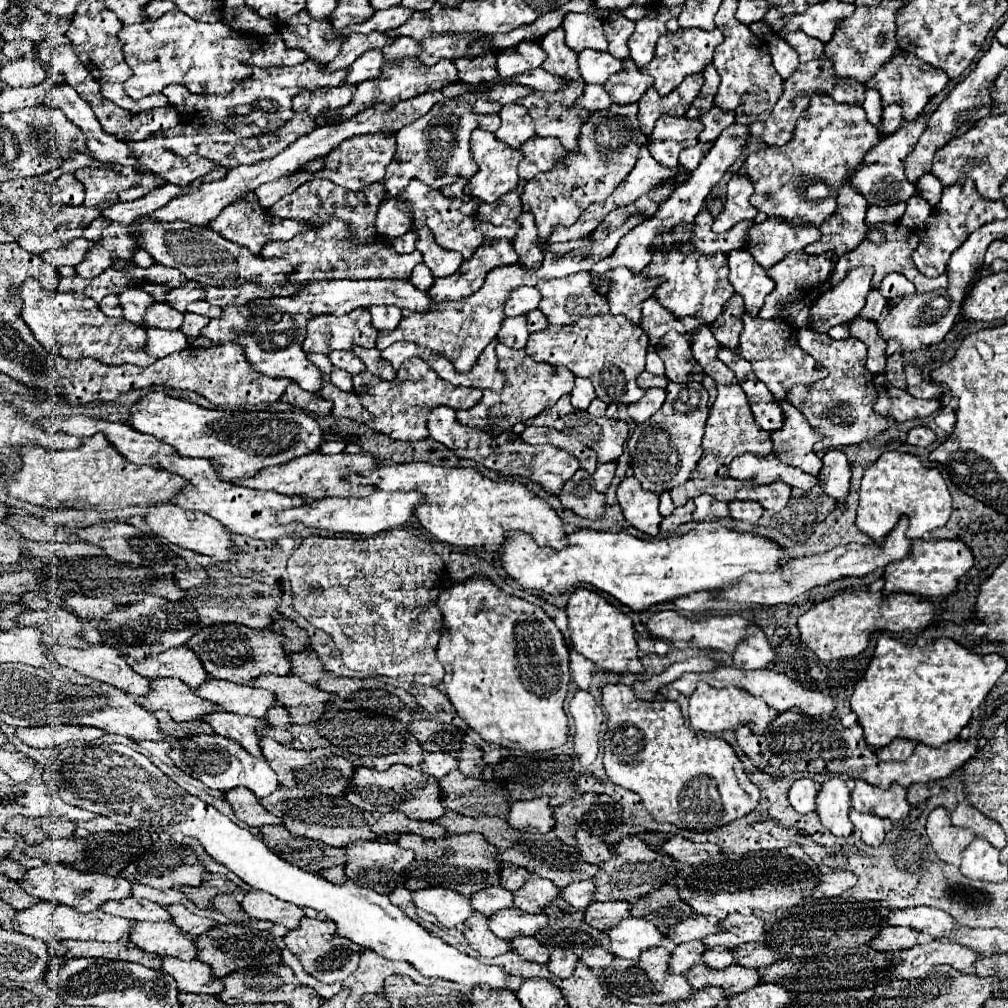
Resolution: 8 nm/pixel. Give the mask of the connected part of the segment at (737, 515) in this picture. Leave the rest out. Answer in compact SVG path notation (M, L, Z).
M734 502L734 504L728 504L728 508L730 508L730 516L734 520L742 520L742 522L750 522L750 524L756 524L764 512L760 504L738 504L738 502Z

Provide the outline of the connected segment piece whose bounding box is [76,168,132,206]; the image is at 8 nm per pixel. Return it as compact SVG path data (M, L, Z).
M84 168L76 172L76 178L86 186L84 206L96 206L98 198L108 198L110 194L129 189L132 184L120 172L100 170L100 168Z

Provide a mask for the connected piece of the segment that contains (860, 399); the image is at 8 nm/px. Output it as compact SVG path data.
M800 328L798 344L804 348L820 366L828 368L828 376L812 386L794 386L790 388L786 400L796 406L802 416L810 422L812 428L820 432L820 442L816 442L814 450L830 450L834 446L848 446L862 442L862 424L890 424L886 418L874 412L874 404L878 400L876 384L872 388L874 376L866 370L866 346L856 340L834 340L828 334L816 334L808 328Z

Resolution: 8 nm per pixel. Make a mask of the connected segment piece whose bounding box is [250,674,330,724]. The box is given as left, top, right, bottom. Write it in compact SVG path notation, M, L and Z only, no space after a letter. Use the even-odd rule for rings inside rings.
M264 674L250 682L250 686L272 692L278 704L288 710L294 724L308 724L318 720L322 716L322 710L326 710L326 702L330 700L330 694L318 690L312 684L302 682L298 676L292 674L290 676Z

